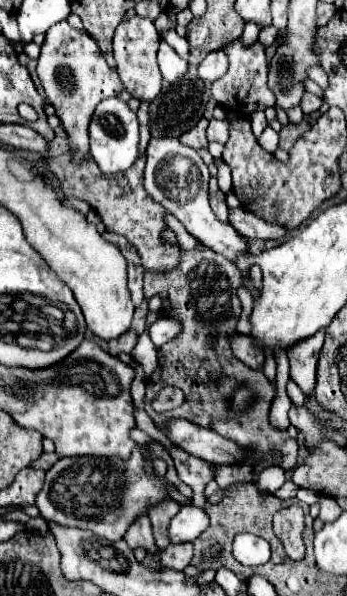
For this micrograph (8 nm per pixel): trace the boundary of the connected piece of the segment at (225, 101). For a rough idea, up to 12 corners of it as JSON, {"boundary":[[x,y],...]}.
{"boundary":[[266,45],[222,49],[228,73],[210,87],[224,111],[252,117],[274,107]]}

